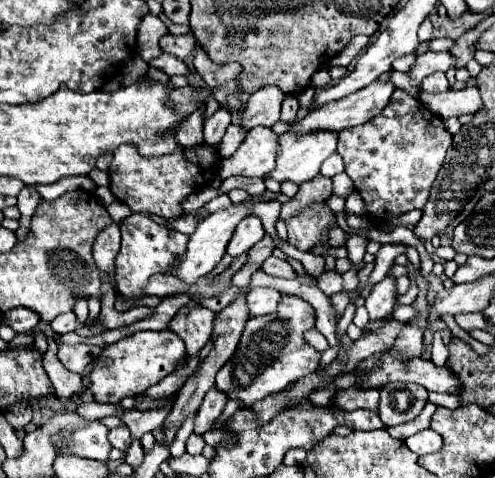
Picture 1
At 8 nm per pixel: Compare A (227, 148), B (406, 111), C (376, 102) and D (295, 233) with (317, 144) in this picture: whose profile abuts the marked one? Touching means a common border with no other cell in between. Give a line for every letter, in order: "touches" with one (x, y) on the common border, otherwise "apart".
A: apart
B: touches (337, 141)
C: touches (312, 132)
D: apart

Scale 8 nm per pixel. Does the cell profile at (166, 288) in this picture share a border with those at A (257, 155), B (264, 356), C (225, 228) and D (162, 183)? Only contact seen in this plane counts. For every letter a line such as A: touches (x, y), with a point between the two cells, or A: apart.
A: apart
B: apart
C: touches (179, 279)
D: apart

